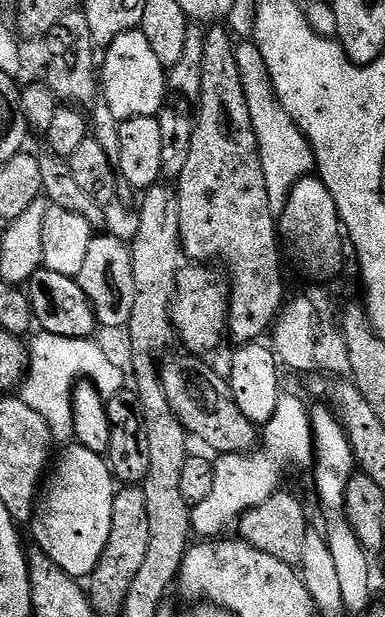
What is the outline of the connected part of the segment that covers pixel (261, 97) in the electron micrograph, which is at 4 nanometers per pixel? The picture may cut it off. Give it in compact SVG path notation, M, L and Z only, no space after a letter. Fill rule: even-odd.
M248 40L235 45L235 61L238 63L239 76L242 78L242 88L246 93L246 102L250 109L251 121L261 144L266 144L266 162L272 162L272 144L276 146L276 162L292 162L292 176L302 174L313 175L316 169L316 155L313 153L312 144L304 132L285 112L280 100L273 90L269 72L266 70L265 59L262 58L255 41Z

